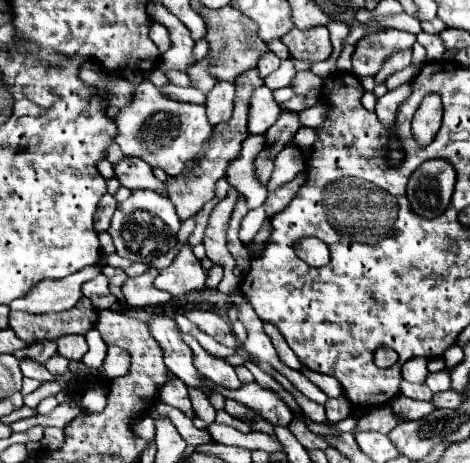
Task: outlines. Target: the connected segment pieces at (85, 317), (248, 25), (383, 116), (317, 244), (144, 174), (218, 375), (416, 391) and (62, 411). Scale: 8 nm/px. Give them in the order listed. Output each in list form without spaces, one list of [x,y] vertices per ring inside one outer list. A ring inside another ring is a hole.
[[[81,301],[77,307],[61,313],[45,313],[45,315],[31,315],[23,311],[9,313],[9,327],[25,343],[57,341],[59,337],[69,333],[85,335],[95,323],[97,323],[97,311],[87,301]]]
[[[225,7],[217,11],[203,9],[201,15],[207,21],[207,41],[209,41],[209,51],[213,53],[213,75],[219,81],[233,81],[241,73],[255,69],[259,59],[263,59],[269,53],[267,43],[257,33],[257,23],[241,15],[239,9],[235,7]]]
[[[401,85],[393,91],[387,91],[381,99],[377,99],[377,105],[375,105],[375,113],[379,117],[379,121],[383,125],[391,125],[393,119],[395,119],[395,111],[399,107],[399,103],[403,103],[411,93],[411,85]]]
[[[305,237],[297,241],[297,255],[311,267],[323,267],[329,263],[329,249],[317,237]]]
[[[125,157],[125,161],[115,165],[115,175],[117,175],[117,181],[123,187],[131,189],[131,191],[135,191],[135,189],[153,189],[155,193],[161,193],[163,197],[169,197],[167,185],[161,183],[153,175],[151,165],[147,165],[139,157]]]
[[[183,335],[183,341],[193,349],[193,359],[195,359],[195,365],[197,369],[213,383],[225,387],[225,389],[239,389],[243,383],[239,381],[239,377],[235,372],[235,369],[225,361],[225,359],[219,359],[219,357],[213,357],[209,355],[199,343],[195,337],[191,335]]]
[[[403,381],[401,383],[401,393],[411,397],[411,399],[419,399],[419,401],[429,401],[433,397],[431,389],[425,385],[425,383],[409,383],[409,381]]]
[[[71,401],[71,403],[61,403],[57,405],[51,413],[47,415],[35,415],[35,417],[29,417],[29,419],[21,419],[21,421],[13,421],[11,423],[11,429],[13,431],[27,431],[29,427],[33,425],[43,425],[43,427],[59,427],[59,429],[65,429],[65,425],[77,417],[81,413],[81,407]]]

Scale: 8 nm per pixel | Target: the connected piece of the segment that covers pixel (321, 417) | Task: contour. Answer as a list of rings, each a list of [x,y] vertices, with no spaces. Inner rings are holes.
[[[275,373],[273,375],[281,385],[283,385],[283,389],[287,389],[295,399],[297,399],[297,405],[299,405],[299,409],[303,411],[303,415],[307,415],[311,421],[315,421],[315,423],[325,423],[327,421],[327,417],[325,417],[325,407],[323,405],[319,405],[319,403],[313,403],[311,399],[307,399],[301,391],[297,391],[283,375],[279,375],[279,373]]]

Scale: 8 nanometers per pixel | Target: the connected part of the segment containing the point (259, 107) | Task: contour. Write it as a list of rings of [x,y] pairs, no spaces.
[[[265,85],[257,87],[249,101],[249,133],[267,133],[279,115],[281,107],[273,99],[273,91]]]

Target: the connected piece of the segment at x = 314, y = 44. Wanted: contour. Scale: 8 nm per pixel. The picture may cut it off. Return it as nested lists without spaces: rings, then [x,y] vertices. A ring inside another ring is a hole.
[[[293,27],[281,41],[289,47],[291,57],[295,57],[297,61],[319,63],[331,55],[331,41],[327,27],[317,27],[307,31]]]

